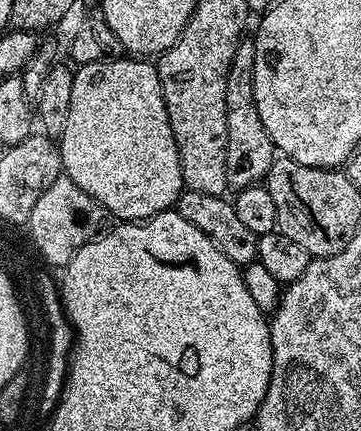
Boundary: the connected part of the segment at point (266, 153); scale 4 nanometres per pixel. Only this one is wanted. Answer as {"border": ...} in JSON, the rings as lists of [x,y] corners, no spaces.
{"border":[[[244,39],[237,47],[237,55],[233,55],[231,60],[229,79],[225,79],[225,127],[227,128],[225,167],[228,186],[235,191],[260,184],[266,178],[269,167],[277,156],[276,147],[269,139],[269,131],[265,131],[265,123],[261,123],[261,114],[257,111],[253,91],[253,71],[256,63],[255,42]]]}

